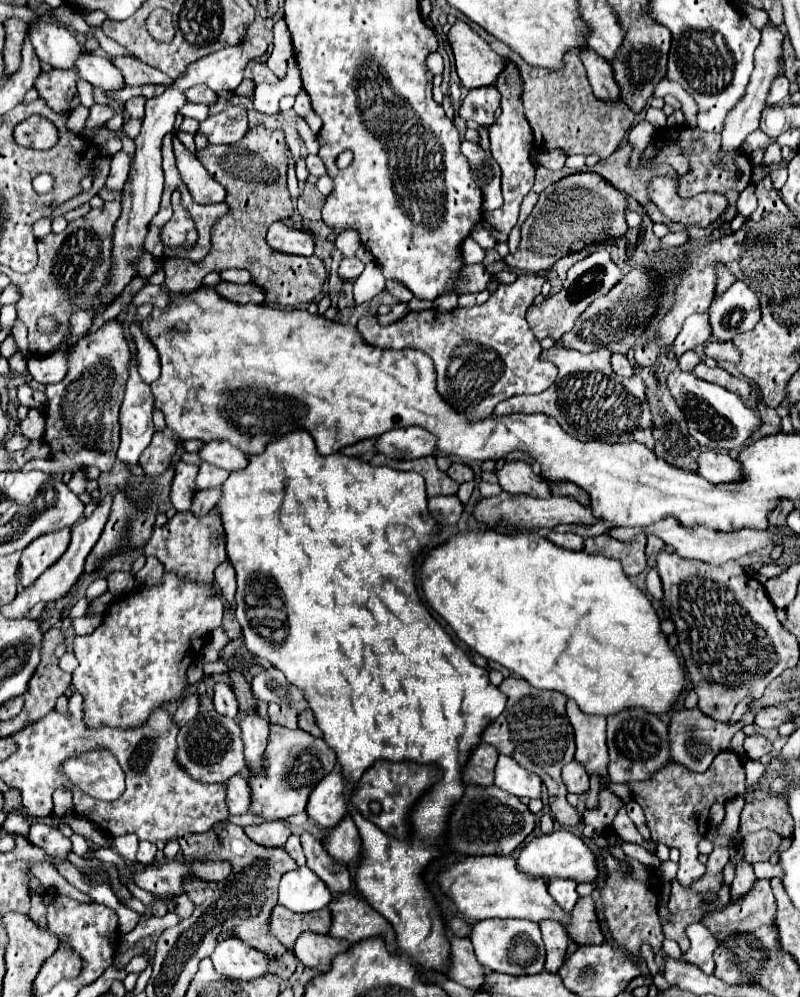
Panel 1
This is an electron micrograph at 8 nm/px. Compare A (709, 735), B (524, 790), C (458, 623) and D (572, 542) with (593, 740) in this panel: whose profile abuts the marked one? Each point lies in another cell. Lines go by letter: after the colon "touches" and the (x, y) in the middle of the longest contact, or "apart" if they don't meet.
A: apart
B: apart
C: touches (583, 710)
D: apart

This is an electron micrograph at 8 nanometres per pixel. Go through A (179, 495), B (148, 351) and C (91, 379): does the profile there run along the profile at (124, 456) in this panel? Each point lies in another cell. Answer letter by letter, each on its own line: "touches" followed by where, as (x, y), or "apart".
A: apart
B: touches (138, 372)
C: touches (120, 406)

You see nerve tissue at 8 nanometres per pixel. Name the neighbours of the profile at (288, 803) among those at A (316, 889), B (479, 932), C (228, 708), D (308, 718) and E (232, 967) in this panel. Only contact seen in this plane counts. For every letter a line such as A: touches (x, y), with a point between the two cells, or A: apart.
A: apart
B: apart
C: apart
D: touches (309, 733)
E: apart

